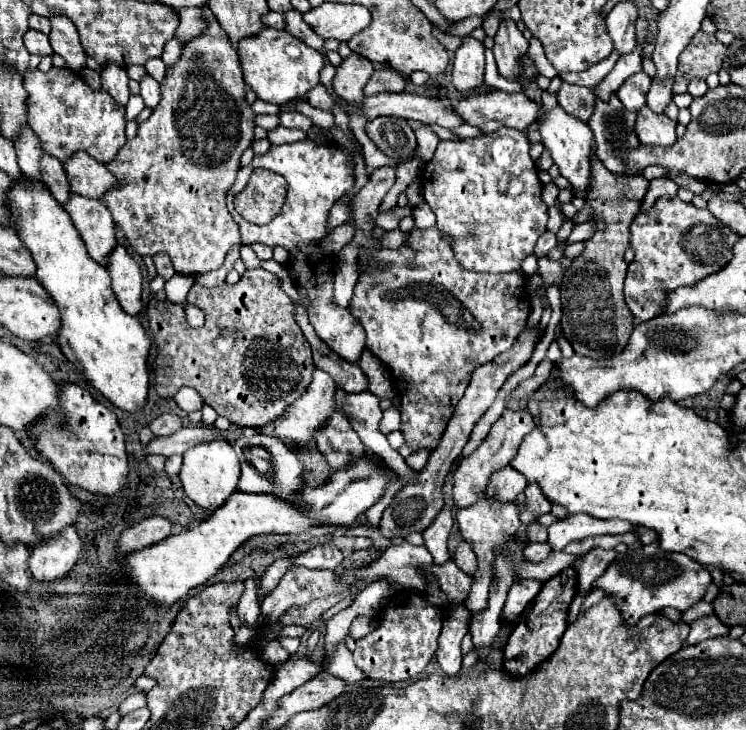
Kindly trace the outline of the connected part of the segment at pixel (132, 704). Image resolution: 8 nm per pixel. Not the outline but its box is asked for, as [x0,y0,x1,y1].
[119,692,145,714]

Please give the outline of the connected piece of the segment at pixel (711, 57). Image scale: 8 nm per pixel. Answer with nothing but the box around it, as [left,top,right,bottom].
[673,32,727,94]

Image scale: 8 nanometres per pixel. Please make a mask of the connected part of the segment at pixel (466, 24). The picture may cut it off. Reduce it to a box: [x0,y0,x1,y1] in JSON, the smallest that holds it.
[451,16,487,36]

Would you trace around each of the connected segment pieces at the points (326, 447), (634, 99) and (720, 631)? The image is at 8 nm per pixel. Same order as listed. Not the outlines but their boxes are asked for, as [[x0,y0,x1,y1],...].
[[317,412,365,470],[617,72,651,112],[687,614,729,644]]

